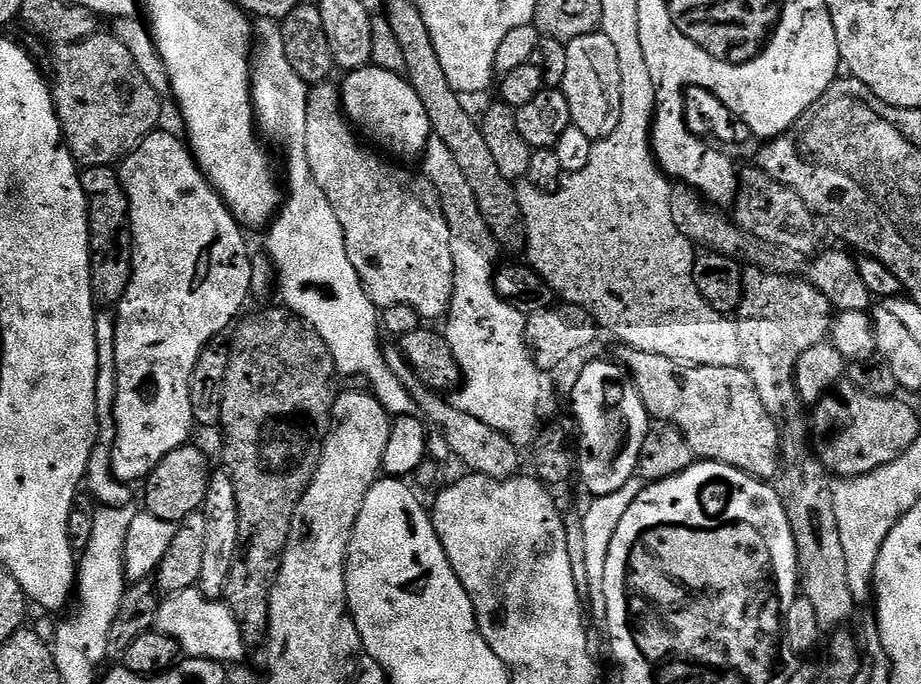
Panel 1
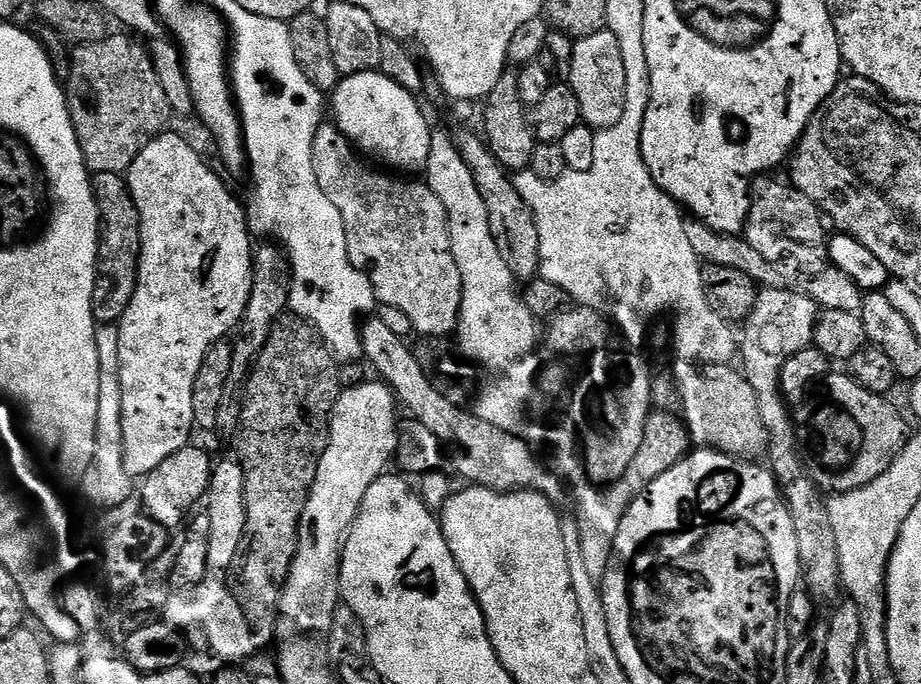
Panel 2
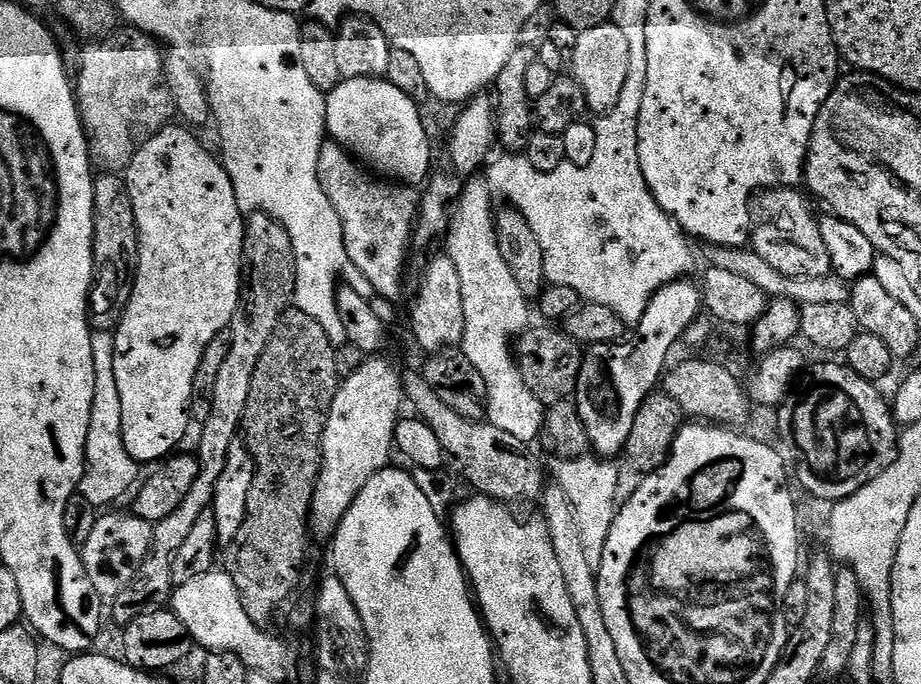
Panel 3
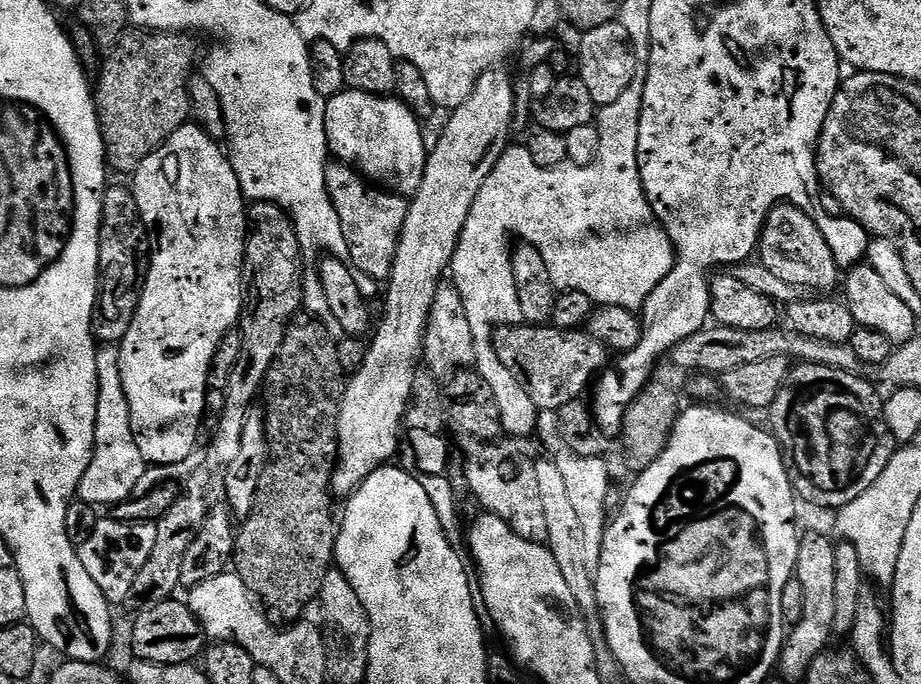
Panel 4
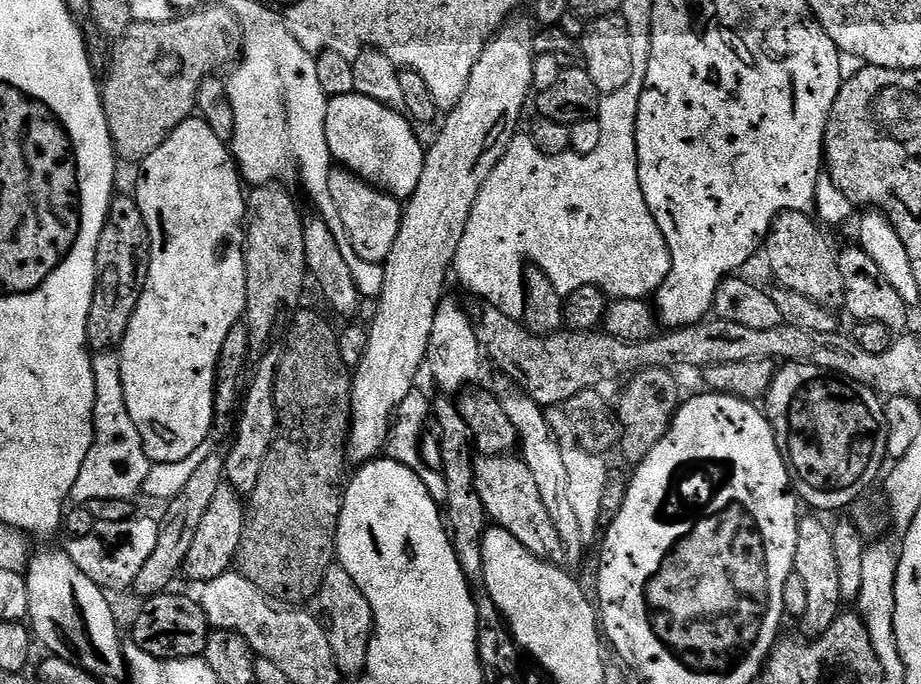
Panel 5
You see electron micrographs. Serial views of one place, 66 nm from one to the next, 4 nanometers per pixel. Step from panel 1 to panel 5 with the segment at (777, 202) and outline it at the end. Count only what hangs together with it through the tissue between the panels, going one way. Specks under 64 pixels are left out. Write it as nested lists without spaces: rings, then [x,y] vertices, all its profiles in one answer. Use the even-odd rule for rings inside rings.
[[[784,212],[772,223],[762,248],[765,253],[768,251],[768,264],[776,275],[775,283],[779,287],[806,294],[810,302],[818,302],[824,308],[836,310],[844,303],[842,270],[837,249],[828,245],[827,238],[820,230],[821,225],[809,213]]]

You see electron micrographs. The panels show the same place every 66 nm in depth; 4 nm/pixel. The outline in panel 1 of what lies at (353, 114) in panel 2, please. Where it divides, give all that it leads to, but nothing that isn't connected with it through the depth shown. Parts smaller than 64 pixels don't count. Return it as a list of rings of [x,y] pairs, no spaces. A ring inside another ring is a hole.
[[[369,66],[347,73],[343,78],[340,103],[344,106],[345,116],[361,133],[364,131],[370,139],[377,140],[382,147],[400,156],[419,157],[423,153],[433,136],[430,118],[426,118],[422,101],[418,94],[414,94],[404,76]]]

